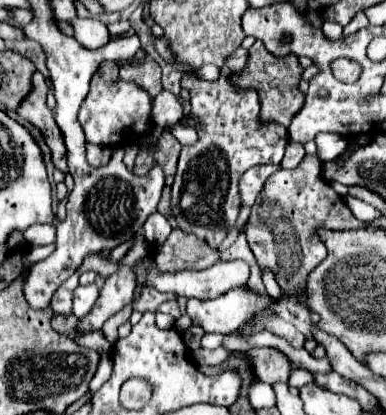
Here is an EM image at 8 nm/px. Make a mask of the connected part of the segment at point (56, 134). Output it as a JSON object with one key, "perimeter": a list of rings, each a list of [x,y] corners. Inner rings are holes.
{"perimeter":[[[35,71],[31,77],[31,93],[21,101],[21,105],[17,107],[19,117],[23,117],[25,121],[31,121],[35,127],[41,129],[41,133],[45,135],[45,141],[51,149],[51,157],[53,163],[59,171],[67,173],[67,151],[65,151],[65,143],[63,143],[63,135],[61,129],[55,123],[53,111],[47,107],[47,91],[49,85],[45,81],[45,77]]]}

